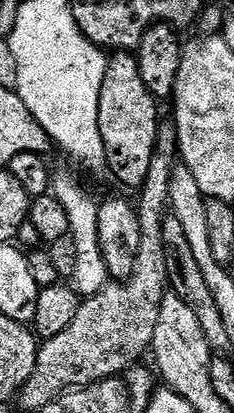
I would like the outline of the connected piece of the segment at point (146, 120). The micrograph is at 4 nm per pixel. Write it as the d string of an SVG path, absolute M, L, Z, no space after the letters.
M131 52L111 54L99 93L98 129L102 135L106 169L126 187L133 189L143 187L146 175L150 171L160 124L157 107L158 101L146 89L142 75L138 72L135 54Z

